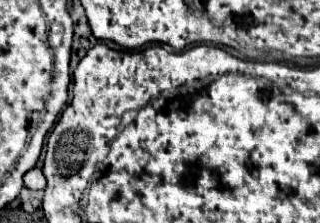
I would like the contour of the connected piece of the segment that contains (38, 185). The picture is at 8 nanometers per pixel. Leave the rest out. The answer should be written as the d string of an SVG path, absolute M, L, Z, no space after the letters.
M33 167L31 171L27 171L23 179L25 179L25 187L29 187L29 189L45 189L45 183L47 183L43 169L39 169L39 167Z

